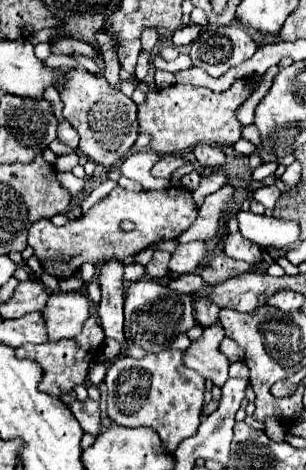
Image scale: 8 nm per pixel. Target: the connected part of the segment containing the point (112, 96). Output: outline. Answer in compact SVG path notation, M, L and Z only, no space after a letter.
M79 68L67 70L65 80L57 82L55 86L65 104L65 120L69 120L81 136L79 152L105 168L119 164L139 136L137 104L127 98L119 88L111 88L103 76L93 76Z

